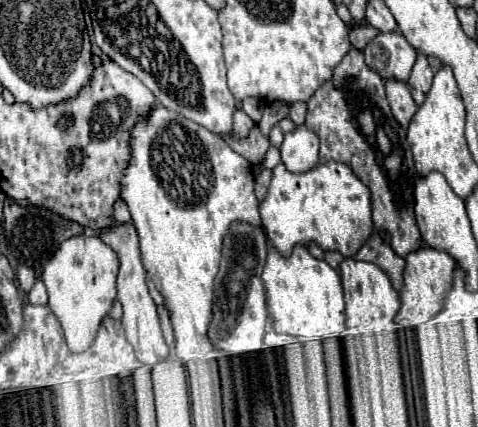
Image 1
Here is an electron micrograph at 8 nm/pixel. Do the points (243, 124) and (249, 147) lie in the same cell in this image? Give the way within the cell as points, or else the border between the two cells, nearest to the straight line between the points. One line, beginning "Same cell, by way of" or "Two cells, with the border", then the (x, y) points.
Two cells, with the border (230, 137), (231, 139), (244, 139), (245, 137), (249, 136), (249, 133), (257, 125)

